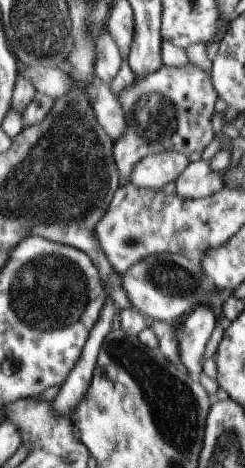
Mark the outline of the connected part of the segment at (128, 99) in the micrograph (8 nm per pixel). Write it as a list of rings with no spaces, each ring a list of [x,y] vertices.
[[[188,63],[181,69],[164,65],[156,74],[151,74],[145,79],[137,79],[130,88],[117,96],[125,110],[127,127],[130,128],[121,139],[115,141],[114,158],[123,183],[130,180],[135,166],[151,154],[164,151],[181,152],[185,155],[190,152],[202,152],[214,139],[210,121],[214,115],[214,104],[218,95],[212,88],[209,74],[207,75],[195,65]]]

